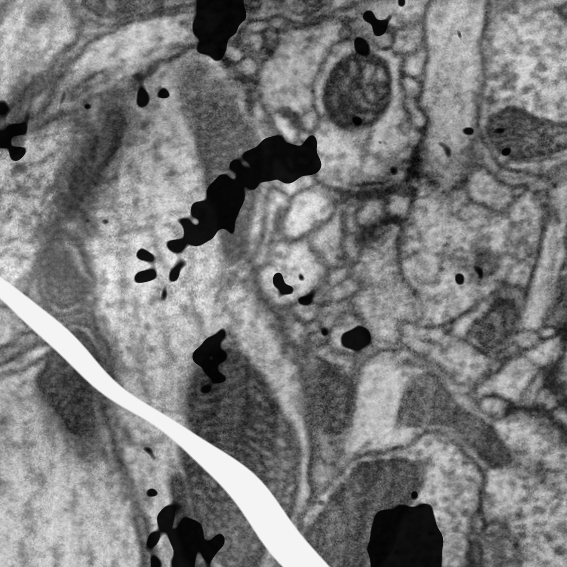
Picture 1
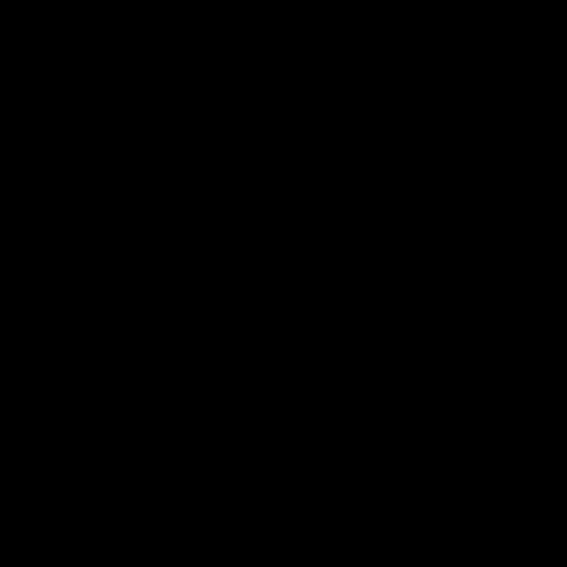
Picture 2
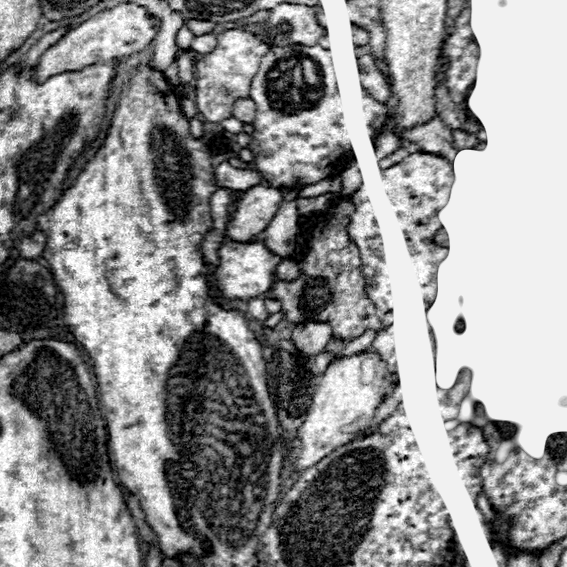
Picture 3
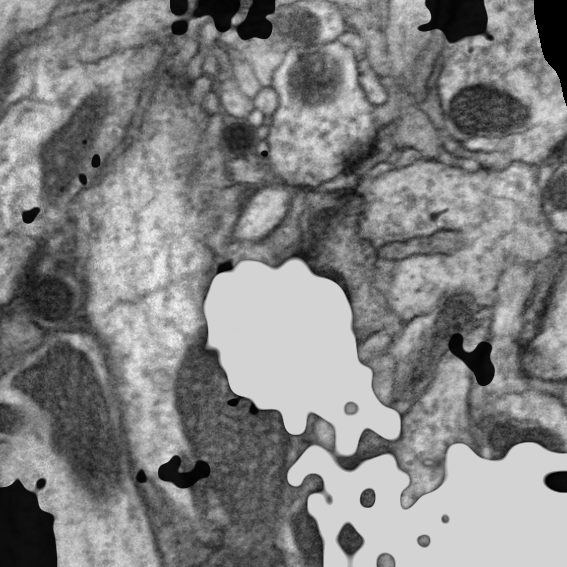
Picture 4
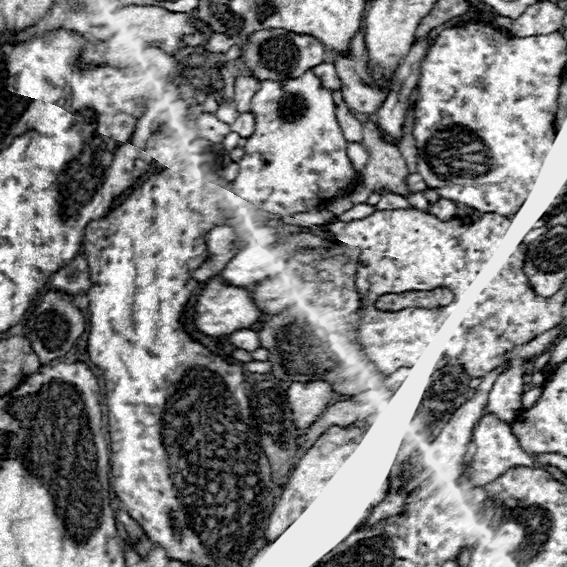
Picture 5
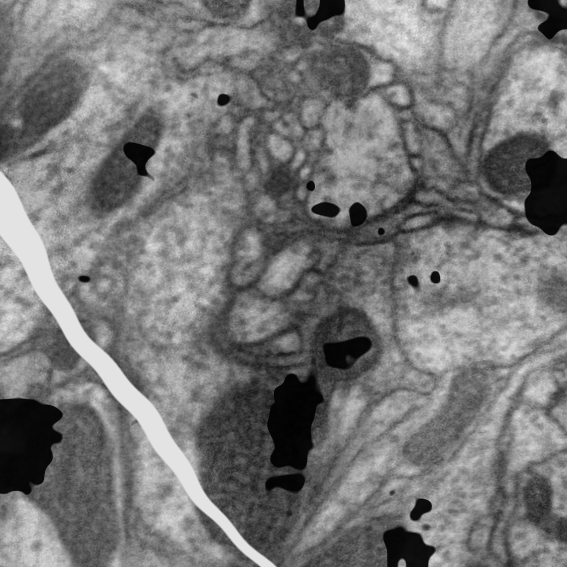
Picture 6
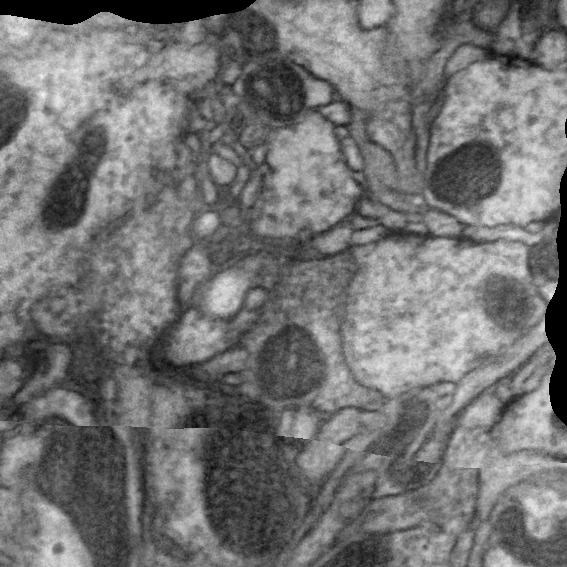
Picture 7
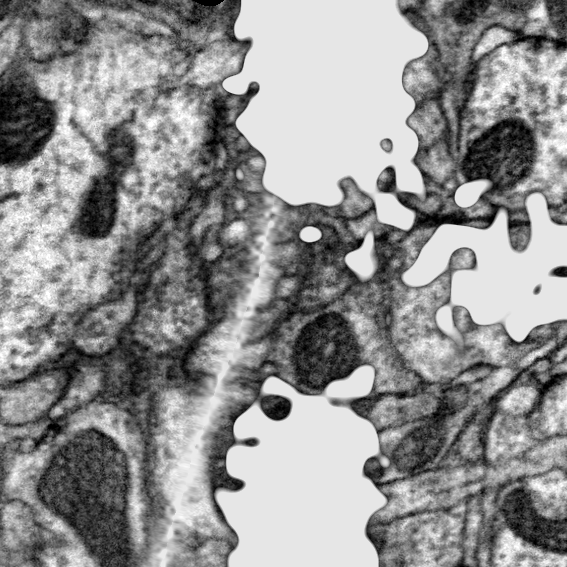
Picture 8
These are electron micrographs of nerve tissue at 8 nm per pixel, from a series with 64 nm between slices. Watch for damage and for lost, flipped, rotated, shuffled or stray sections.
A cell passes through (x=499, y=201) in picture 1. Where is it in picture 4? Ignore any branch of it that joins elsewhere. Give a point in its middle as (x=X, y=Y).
(x=417, y=133)

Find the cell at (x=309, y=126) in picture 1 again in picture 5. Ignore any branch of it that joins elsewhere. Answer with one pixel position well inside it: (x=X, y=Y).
(x=245, y=126)

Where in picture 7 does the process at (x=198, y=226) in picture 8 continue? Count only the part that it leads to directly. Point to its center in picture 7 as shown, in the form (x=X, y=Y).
(x=189, y=188)

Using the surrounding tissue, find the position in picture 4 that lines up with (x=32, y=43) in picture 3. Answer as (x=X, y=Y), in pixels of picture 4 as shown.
(x=47, y=35)

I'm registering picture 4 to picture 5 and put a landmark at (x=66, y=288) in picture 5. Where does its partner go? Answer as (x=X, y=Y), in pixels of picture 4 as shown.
(x=63, y=257)

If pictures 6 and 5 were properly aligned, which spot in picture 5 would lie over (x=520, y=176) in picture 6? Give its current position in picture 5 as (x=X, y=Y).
(x=458, y=164)

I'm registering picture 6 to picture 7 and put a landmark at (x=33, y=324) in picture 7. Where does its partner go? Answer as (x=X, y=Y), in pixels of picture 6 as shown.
(x=78, y=305)

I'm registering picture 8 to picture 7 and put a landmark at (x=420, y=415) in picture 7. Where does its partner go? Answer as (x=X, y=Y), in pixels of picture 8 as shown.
(x=459, y=399)

